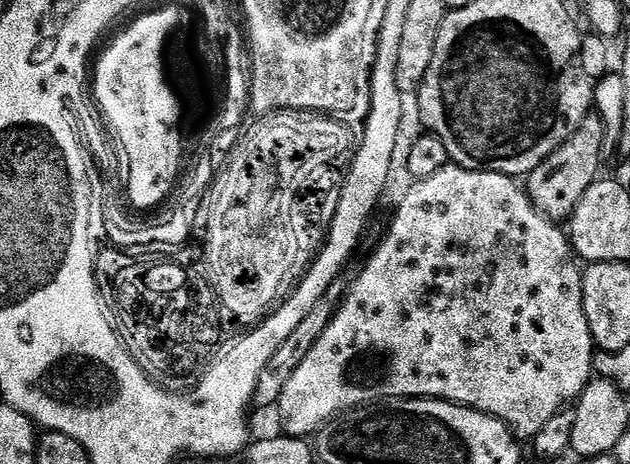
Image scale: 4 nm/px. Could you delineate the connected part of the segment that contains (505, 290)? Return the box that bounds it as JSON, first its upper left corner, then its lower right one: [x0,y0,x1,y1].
[276,164,596,442]

